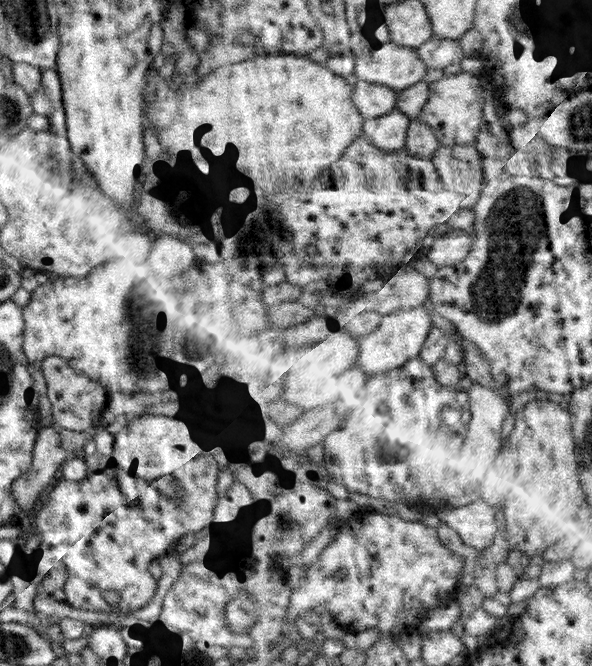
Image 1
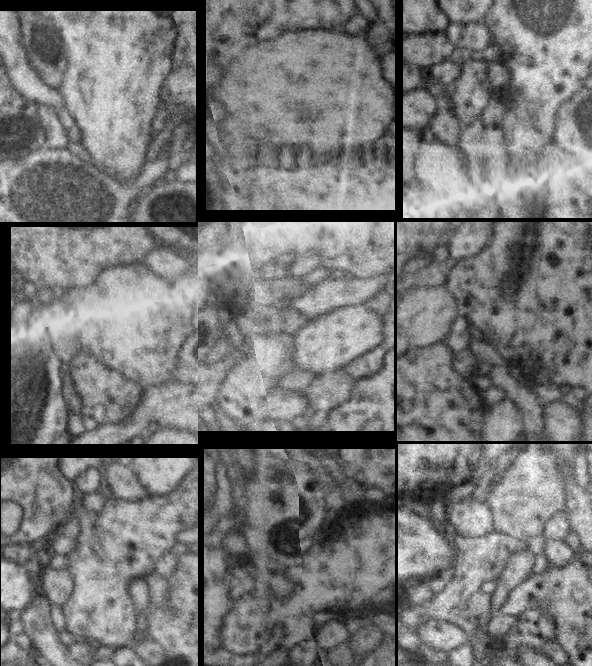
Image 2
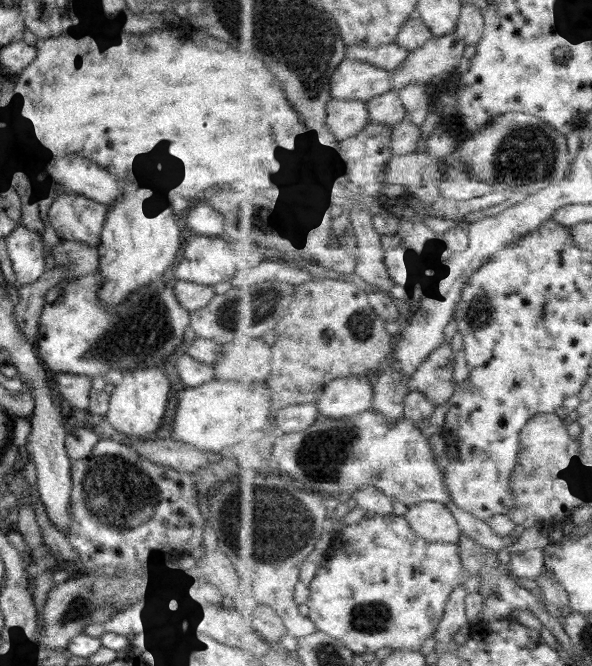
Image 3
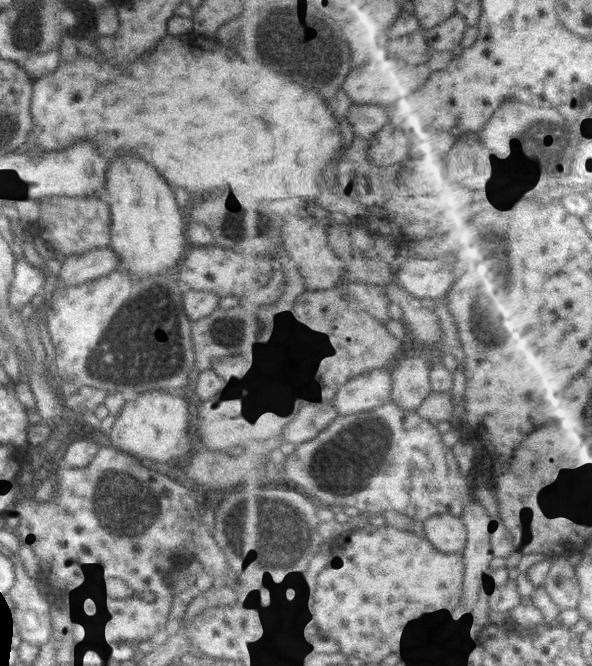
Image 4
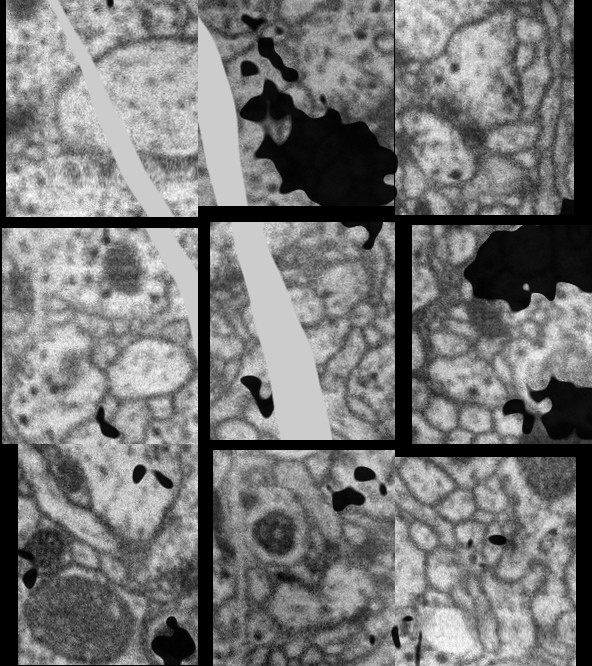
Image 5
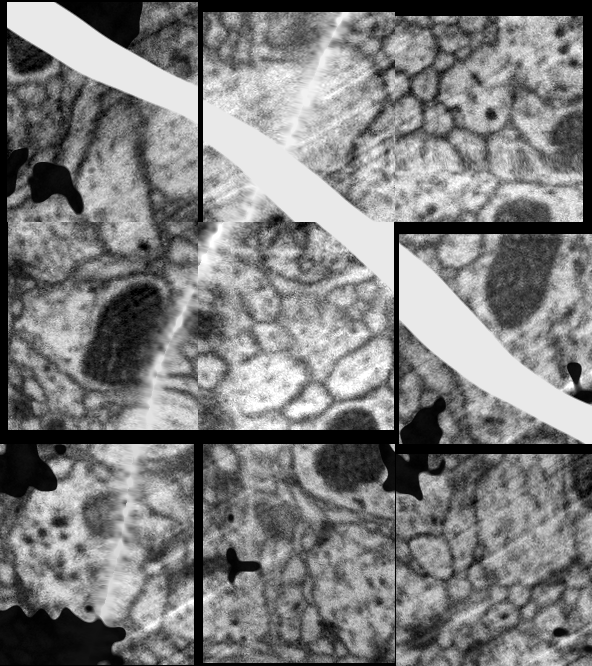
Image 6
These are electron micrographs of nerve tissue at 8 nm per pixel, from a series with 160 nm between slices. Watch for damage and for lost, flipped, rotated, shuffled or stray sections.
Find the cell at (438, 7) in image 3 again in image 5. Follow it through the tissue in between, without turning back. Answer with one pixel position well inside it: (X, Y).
(427, 482)

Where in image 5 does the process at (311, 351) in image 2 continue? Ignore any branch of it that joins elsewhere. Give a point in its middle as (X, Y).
(151, 367)

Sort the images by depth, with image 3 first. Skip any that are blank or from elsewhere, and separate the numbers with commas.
3, 4, 6, 1, 2, 5

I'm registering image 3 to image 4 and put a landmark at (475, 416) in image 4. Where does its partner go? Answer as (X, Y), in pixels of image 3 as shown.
(470, 407)

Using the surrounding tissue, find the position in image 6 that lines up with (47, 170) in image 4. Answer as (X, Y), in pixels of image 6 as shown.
(24, 200)

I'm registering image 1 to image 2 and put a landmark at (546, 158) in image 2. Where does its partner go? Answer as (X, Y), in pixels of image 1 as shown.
(550, 154)

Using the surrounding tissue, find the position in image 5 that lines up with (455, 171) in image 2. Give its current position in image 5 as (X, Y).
(463, 631)

